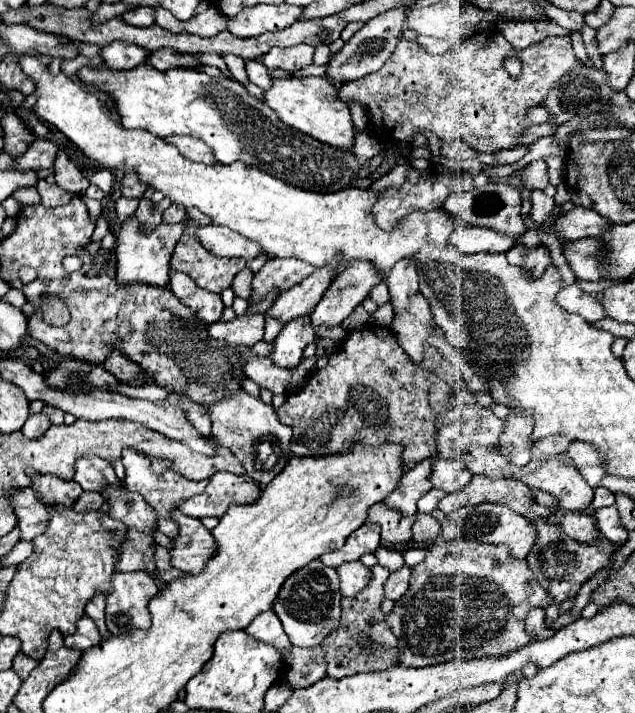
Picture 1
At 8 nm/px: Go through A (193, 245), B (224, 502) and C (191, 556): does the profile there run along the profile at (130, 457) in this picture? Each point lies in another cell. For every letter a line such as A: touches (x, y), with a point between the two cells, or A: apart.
A: apart
B: touches (194, 496)
C: touches (176, 522)

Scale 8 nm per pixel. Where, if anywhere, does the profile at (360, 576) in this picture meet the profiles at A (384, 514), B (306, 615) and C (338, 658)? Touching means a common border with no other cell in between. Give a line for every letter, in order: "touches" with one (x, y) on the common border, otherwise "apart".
A: apart
B: touches (339, 582)
C: touches (363, 589)

